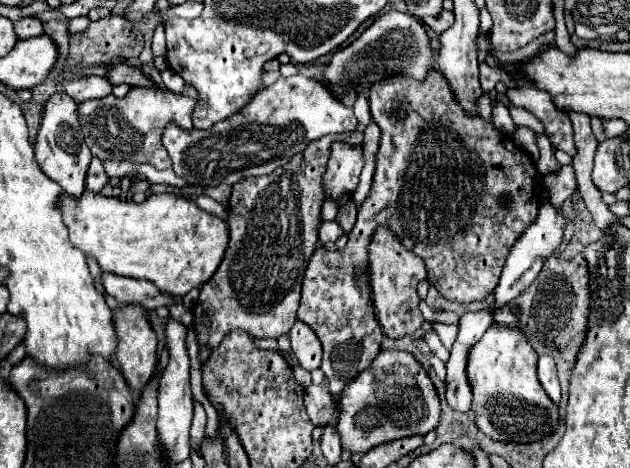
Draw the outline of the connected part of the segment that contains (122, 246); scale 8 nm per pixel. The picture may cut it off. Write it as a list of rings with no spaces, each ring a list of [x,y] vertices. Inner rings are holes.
[[[86,189],[80,199],[62,195],[60,209],[70,231],[70,241],[86,255],[96,257],[102,271],[152,281],[162,293],[170,295],[186,295],[208,283],[216,273],[220,259],[224,259],[224,247],[228,247],[228,225],[220,217],[202,211],[192,199],[176,195],[150,195],[142,203],[122,203],[116,197],[104,197]]]

